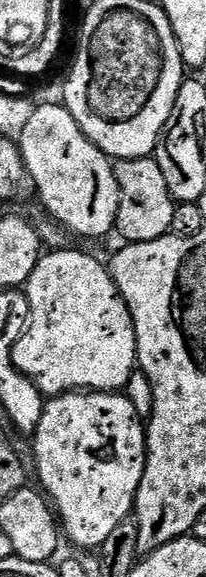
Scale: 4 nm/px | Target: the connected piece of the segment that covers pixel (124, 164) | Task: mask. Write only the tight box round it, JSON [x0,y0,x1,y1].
[115,158,177,244]

